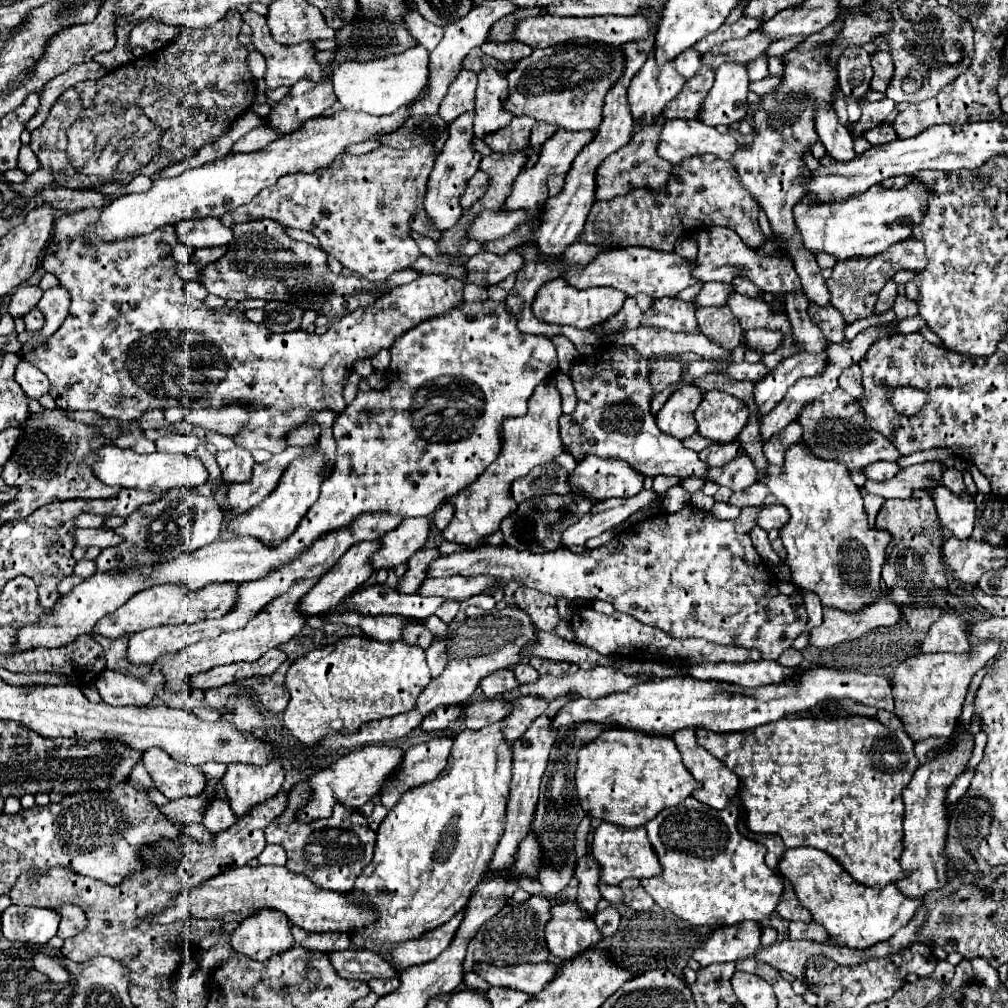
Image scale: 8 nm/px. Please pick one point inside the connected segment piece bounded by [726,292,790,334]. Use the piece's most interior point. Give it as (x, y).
(752, 312)

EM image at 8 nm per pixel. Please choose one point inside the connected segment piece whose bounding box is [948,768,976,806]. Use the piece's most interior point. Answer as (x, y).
(958, 789)

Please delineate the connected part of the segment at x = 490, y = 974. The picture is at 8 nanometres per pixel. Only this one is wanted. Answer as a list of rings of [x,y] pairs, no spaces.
[[[542,962],[542,964],[516,964],[516,966],[488,966],[476,964],[474,974],[484,978],[492,986],[522,990],[528,994],[540,992],[556,972],[556,964]]]

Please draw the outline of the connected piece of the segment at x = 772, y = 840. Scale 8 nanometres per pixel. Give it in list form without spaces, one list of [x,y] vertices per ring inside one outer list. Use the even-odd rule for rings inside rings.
[[[740,826],[740,832],[744,832],[746,836],[750,836],[752,840],[764,844],[764,846],[768,848],[768,854],[766,854],[766,864],[768,864],[768,868],[778,870],[778,864],[780,864],[780,860],[782,860],[782,854],[786,852],[784,842],[782,842],[778,836],[774,836],[774,834],[754,834],[754,832],[748,832],[748,830],[742,828],[742,826]]]

